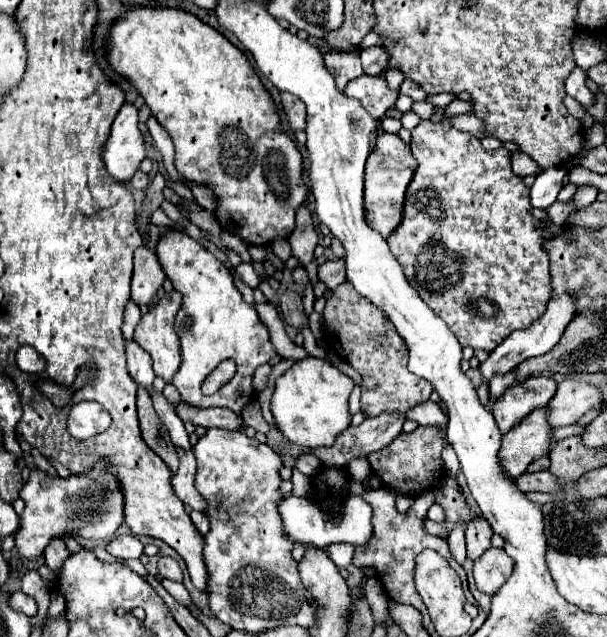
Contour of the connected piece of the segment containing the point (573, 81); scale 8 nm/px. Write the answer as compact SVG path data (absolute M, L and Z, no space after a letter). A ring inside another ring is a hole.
M575 68L571 70L571 74L567 76L567 82L565 82L565 90L569 96L573 96L575 100L579 100L585 108L591 106L591 92L589 88L585 86L585 70L583 68Z

